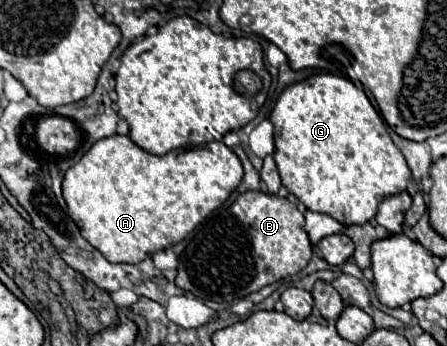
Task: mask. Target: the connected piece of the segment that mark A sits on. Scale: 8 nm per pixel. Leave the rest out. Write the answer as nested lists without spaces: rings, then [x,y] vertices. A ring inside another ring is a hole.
[[[108,136],[98,140],[64,174],[62,194],[68,216],[76,222],[82,236],[110,262],[138,264],[152,254],[184,240],[212,210],[216,210],[240,184],[242,164],[238,156],[220,140],[190,150],[172,150],[164,156],[150,154],[136,146],[128,136]]]

